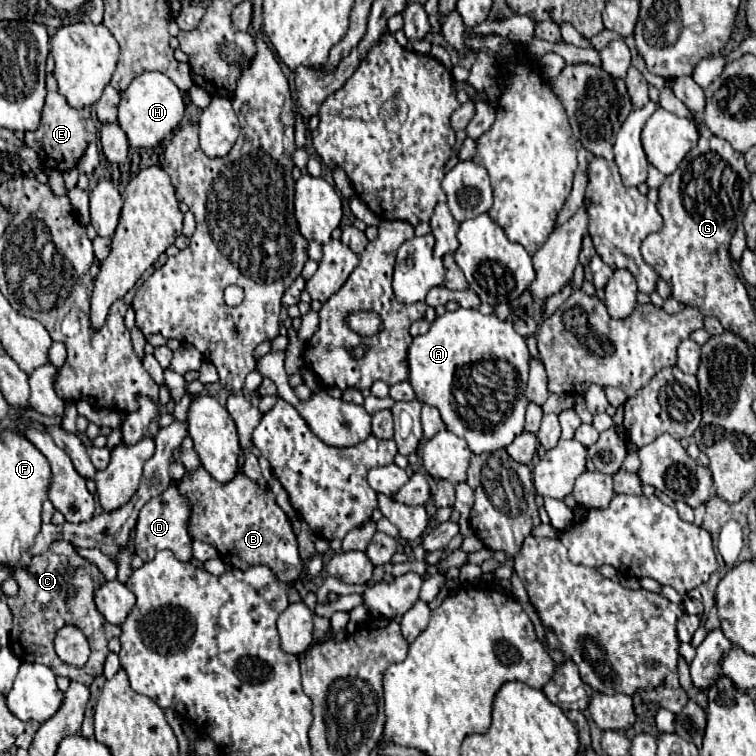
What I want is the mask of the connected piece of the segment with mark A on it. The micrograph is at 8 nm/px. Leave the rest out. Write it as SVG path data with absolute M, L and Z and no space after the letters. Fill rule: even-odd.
M460 307L460 309L452 311L452 313L444 313L442 317L436 317L436 321L430 325L426 335L414 337L414 341L412 341L410 349L408 349L408 373L410 373L408 381L414 387L418 401L436 407L440 411L440 415L442 415L442 421L444 421L446 429L452 431L454 435L462 437L468 443L468 447L472 449L472 453L488 453L488 451L496 451L496 449L508 447L524 429L524 413L526 413L526 405L528 405L528 401L524 397L526 379L528 379L528 363L530 363L530 353L528 353L526 341L524 341L522 335L518 335L514 331L512 323L500 321L494 313L482 315L478 309L462 309ZM484 359L490 359L490 361L504 359L516 369L520 383L518 383L516 403L514 403L512 409L488 409L488 403L486 403L486 407L478 409L478 397L462 397L462 399L456 397L456 375L458 375L458 369L464 367L464 365L472 365L472 363L484 361Z

